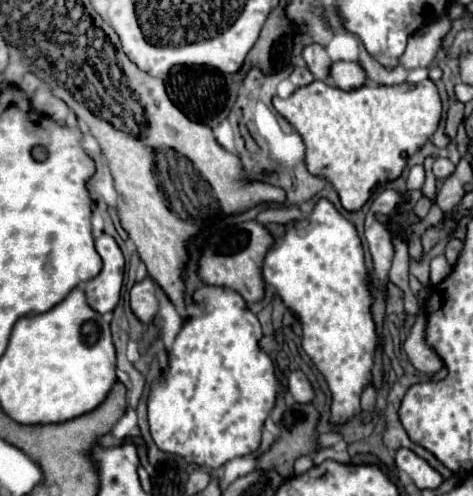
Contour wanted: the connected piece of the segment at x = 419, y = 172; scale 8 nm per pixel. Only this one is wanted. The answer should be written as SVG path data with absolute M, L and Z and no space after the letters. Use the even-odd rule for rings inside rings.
M416 165L410 169L410 175L408 175L408 189L422 189L424 185L424 167L422 165Z

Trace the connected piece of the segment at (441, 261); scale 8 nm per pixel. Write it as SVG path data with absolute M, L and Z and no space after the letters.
M444 255L432 258L430 261L430 284L435 287L444 280L444 277L448 277L450 271L452 271L452 267L448 265L448 261L446 261Z

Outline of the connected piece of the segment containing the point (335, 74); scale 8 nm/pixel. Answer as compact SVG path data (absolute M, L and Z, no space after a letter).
M336 61L330 65L330 77L334 81L334 85L338 89L350 91L350 89L358 89L364 85L366 75L362 71L362 67L358 63L350 63L350 61Z

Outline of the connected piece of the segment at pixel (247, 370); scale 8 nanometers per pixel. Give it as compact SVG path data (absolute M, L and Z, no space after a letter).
M200 283L192 297L198 297L200 307L210 307L210 313L186 319L168 357L168 367L160 375L160 385L152 385L148 395L148 421L154 443L160 451L180 455L196 465L212 469L222 467L226 461L250 455L260 445L260 433L266 417L276 401L276 375L274 363L260 349L262 329L258 317L246 307L240 293Z

